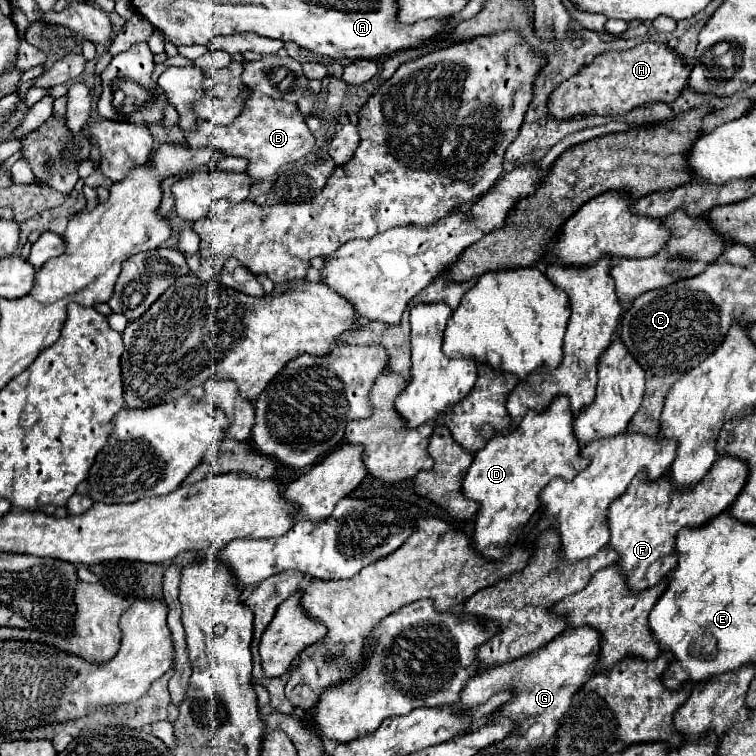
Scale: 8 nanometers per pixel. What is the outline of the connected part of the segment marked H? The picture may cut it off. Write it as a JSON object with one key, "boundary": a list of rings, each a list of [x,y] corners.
{"boundary":[[[641,43],[627,51],[607,51],[595,57],[595,61],[587,67],[583,67],[577,75],[563,81],[551,95],[549,95],[549,115],[557,121],[573,119],[577,115],[627,115],[633,109],[647,105],[647,103],[671,103],[679,97],[679,93],[685,89],[689,79],[691,65],[685,63],[681,57],[677,57],[675,51],[667,49],[661,43]]]}

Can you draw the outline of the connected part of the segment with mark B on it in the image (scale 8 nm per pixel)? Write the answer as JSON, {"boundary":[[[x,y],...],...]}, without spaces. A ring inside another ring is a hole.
{"boundary":[[[253,91],[253,97],[245,103],[241,117],[229,125],[217,125],[211,121],[201,121],[201,129],[193,133],[187,141],[195,149],[203,147],[219,147],[225,157],[241,157],[247,159],[247,175],[253,179],[271,177],[279,167],[287,163],[295,163],[309,155],[315,149],[315,135],[309,131],[303,115],[297,105],[281,99],[271,99]]]}

